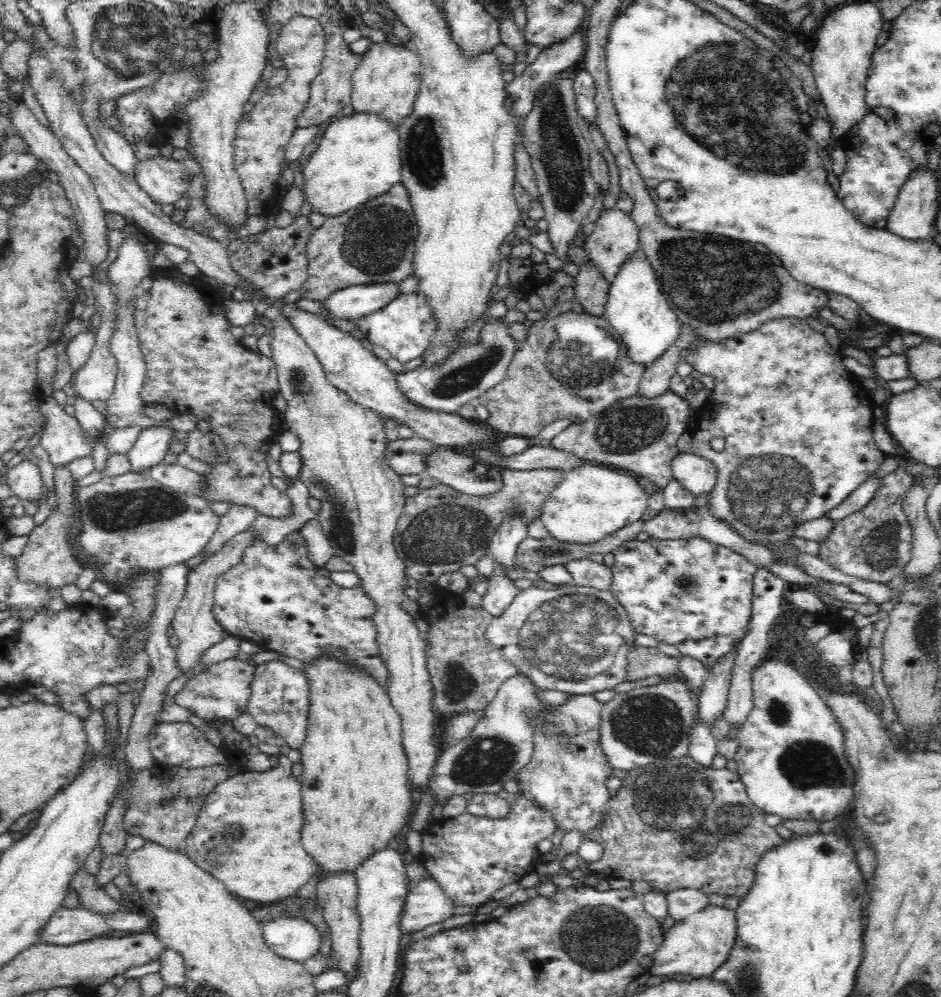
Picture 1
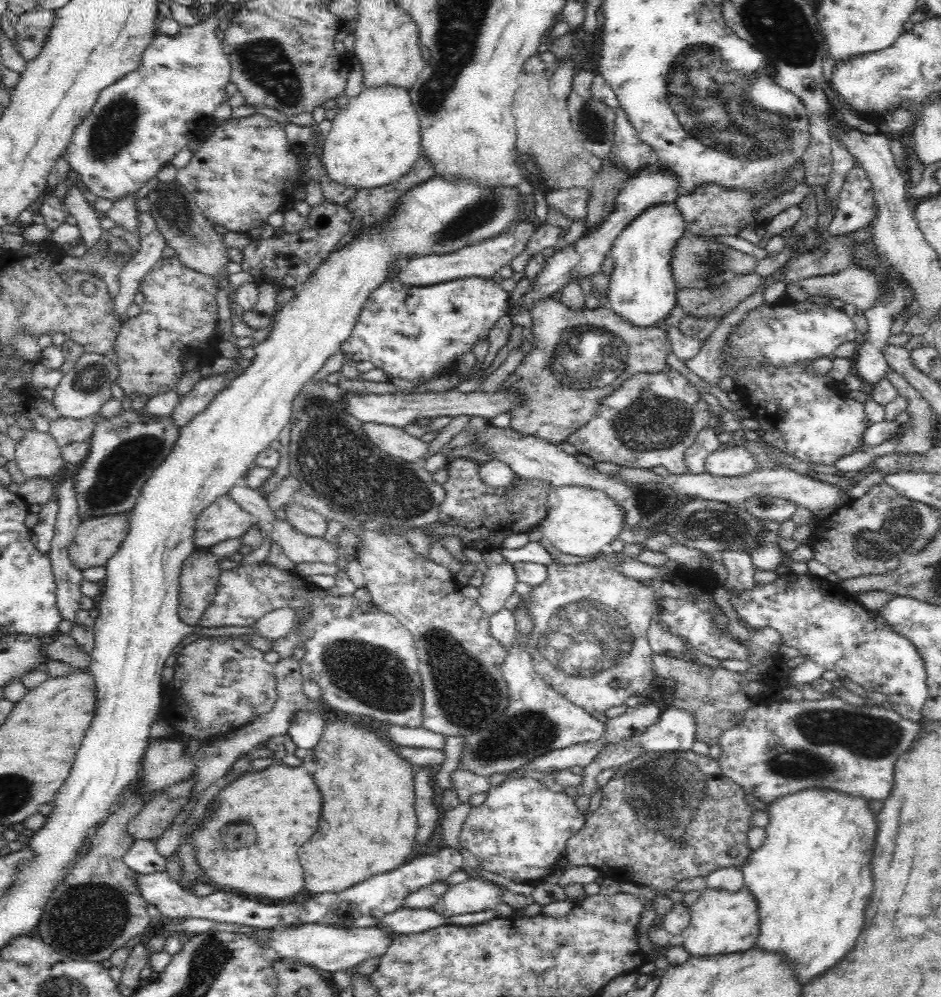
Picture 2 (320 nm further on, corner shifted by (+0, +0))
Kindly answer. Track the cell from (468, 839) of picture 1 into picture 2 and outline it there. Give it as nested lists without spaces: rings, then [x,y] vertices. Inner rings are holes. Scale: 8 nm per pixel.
[[[529,774],[506,779],[489,792],[482,804],[473,806],[462,825],[459,842],[462,848],[470,850],[480,866],[488,872],[503,876],[514,883],[528,883],[543,880],[554,873],[564,856],[567,840],[582,828],[585,816],[578,813],[574,799],[565,792],[556,793]]]

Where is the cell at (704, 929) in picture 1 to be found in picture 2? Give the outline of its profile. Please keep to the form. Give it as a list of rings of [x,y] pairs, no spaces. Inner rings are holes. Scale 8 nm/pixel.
[[[746,884],[738,892],[707,887],[689,908],[688,927],[682,932],[682,947],[691,956],[714,956],[744,952],[753,948],[760,938],[758,903]]]

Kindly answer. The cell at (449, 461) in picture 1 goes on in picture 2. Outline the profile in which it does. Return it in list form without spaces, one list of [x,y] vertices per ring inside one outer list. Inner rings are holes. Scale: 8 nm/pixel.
[[[364,423],[363,432],[372,444],[386,452],[386,455],[408,463],[419,463],[428,451],[426,443],[410,436],[400,428]]]

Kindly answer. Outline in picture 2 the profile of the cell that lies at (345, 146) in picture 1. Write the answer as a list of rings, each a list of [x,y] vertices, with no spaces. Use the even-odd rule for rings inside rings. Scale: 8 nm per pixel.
[[[386,84],[363,88],[354,97],[349,97],[346,108],[331,120],[329,131],[322,145],[323,165],[332,180],[340,185],[356,189],[382,187],[402,178],[421,155],[421,124],[414,108],[409,90]]]

